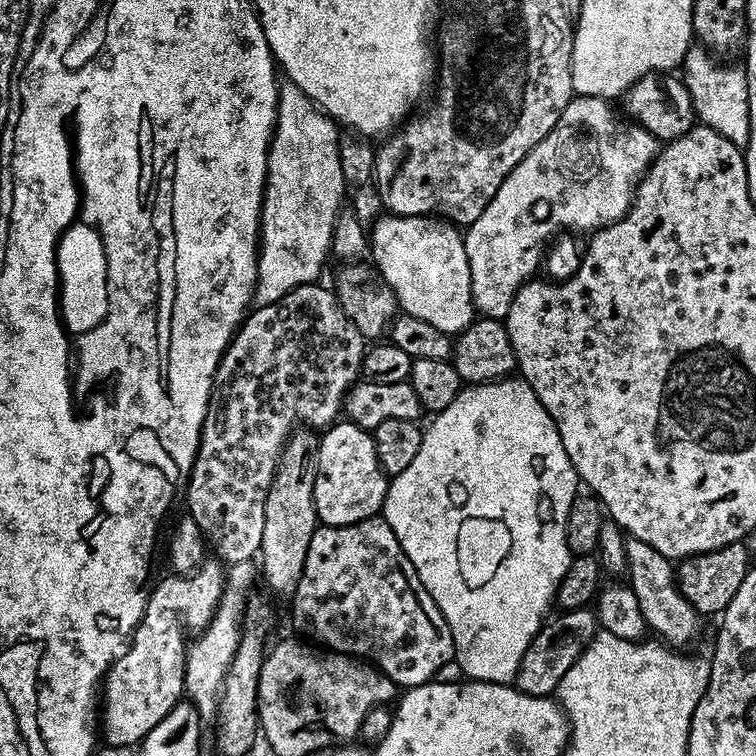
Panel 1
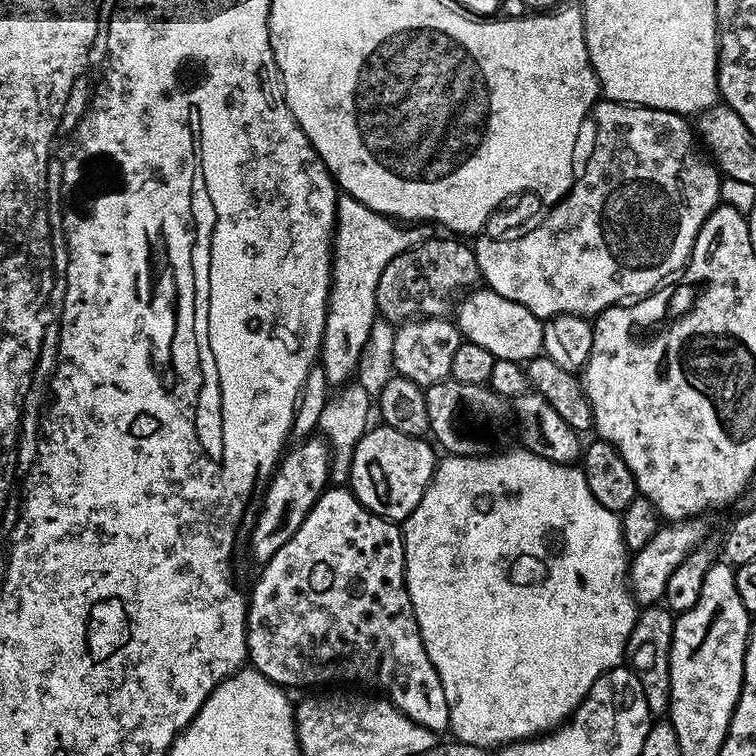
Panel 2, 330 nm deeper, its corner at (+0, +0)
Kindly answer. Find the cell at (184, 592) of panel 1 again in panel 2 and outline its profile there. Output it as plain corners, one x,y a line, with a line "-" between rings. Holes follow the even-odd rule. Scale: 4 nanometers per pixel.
313,434
294,444
283,453
276,471
267,481
268,489
264,492
256,525
252,528
252,556
260,566
267,564
274,554
278,554
278,550
282,550
282,546
286,546
286,542
290,542
290,538
294,538
294,534
298,534
298,526
306,522
306,514
310,514
314,502
318,502
330,484
328,475
332,469
332,452
327,440

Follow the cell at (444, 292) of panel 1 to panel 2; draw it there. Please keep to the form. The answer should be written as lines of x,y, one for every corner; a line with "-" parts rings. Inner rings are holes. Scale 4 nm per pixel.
487,286
469,291
459,301
454,312
454,323
464,340
490,350
490,354
496,359
527,362
541,355
544,346
544,326
540,317
530,314
530,310
526,310
526,306
518,302
510,302
510,298
502,298
502,294
492,291

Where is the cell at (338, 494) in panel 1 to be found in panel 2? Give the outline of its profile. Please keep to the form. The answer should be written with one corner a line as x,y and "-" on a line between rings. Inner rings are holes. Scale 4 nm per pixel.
369,427
358,446
354,446
354,458
348,475
352,493
358,502
384,520
407,520
428,488
438,463
437,449
428,442
427,439
402,434
393,428

